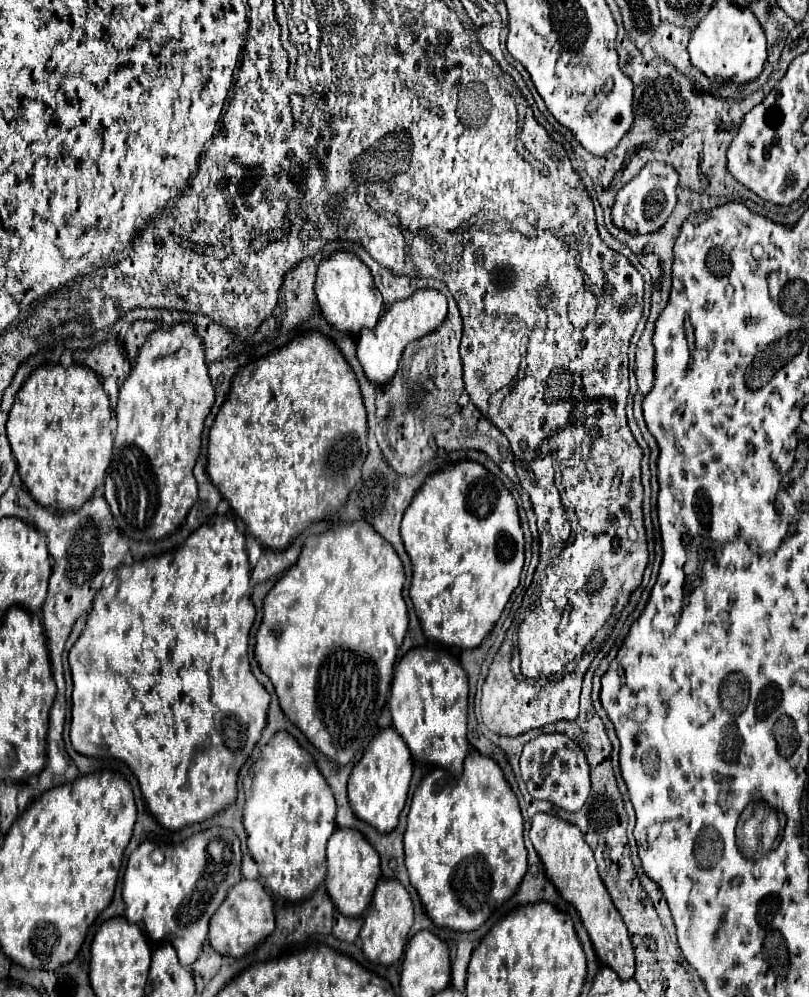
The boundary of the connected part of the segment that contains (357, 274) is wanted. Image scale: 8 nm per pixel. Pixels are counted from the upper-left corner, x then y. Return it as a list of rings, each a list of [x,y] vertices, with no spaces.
[[[334,252],[330,258],[320,262],[316,274],[316,298],[324,318],[338,330],[358,334],[362,328],[374,328],[382,314],[382,296],[374,286],[374,278],[368,266],[352,252]]]

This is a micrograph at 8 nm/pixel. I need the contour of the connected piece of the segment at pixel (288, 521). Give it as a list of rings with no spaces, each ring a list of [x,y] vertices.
[[[310,330],[310,332],[304,332],[304,334],[296,336],[292,342],[288,342],[280,350],[270,352],[268,356],[246,364],[244,368],[240,368],[234,374],[232,384],[230,384],[230,392],[228,392],[228,396],[226,396],[212,428],[210,428],[208,468],[206,468],[206,472],[212,480],[212,484],[230,502],[234,512],[244,520],[244,524],[246,524],[246,528],[252,536],[256,536],[262,542],[262,546],[266,546],[270,550],[284,550],[298,536],[298,532],[308,528],[308,524],[312,524],[314,520],[322,520],[322,518],[326,518],[326,514],[336,512],[340,506],[344,506],[350,490],[354,488],[354,484],[360,478],[360,468],[362,468],[364,458],[368,454],[366,438],[368,438],[366,410],[364,410],[360,386],[358,386],[358,380],[354,378],[354,372],[350,370],[346,358],[342,358],[342,352],[338,350],[338,346],[326,334],[322,334],[318,330]]]

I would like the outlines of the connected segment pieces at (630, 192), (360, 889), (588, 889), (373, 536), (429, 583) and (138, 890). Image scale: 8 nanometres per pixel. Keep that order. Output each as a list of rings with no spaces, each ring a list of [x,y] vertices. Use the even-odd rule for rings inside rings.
[[[662,162],[646,164],[640,170],[640,174],[618,192],[614,208],[612,208],[614,224],[626,232],[630,230],[636,234],[656,232],[660,226],[664,226],[664,222],[668,220],[668,216],[672,214],[676,206],[676,184],[678,184],[678,174],[672,166],[662,164]]]
[[[336,828],[328,840],[326,846],[328,856],[328,874],[326,874],[326,890],[336,904],[336,908],[346,916],[360,916],[366,906],[370,904],[370,898],[374,894],[376,882],[380,878],[380,858],[374,846],[358,832],[358,830],[346,830]]]
[[[538,812],[532,818],[530,840],[532,840],[540,860],[544,864],[548,880],[556,886],[556,890],[560,892],[560,896],[566,902],[576,906],[600,962],[610,966],[620,978],[634,976],[634,970],[636,970],[634,968],[634,952],[632,952],[632,946],[630,946],[628,930],[626,930],[618,910],[614,908],[614,904],[612,904],[612,900],[606,892],[604,882],[598,876],[594,852],[584,842],[584,836],[578,830],[578,826],[574,826],[574,824],[570,824],[570,822],[566,822],[558,816]]]
[[[346,522],[346,524],[334,526],[328,532],[312,534],[310,538],[306,538],[298,562],[282,574],[282,578],[274,584],[274,588],[264,598],[264,618],[262,618],[262,624],[256,632],[256,648],[254,648],[256,660],[258,660],[260,668],[264,670],[264,674],[270,678],[270,682],[274,684],[274,690],[276,690],[278,700],[280,700],[280,708],[286,714],[286,718],[290,722],[294,722],[306,734],[306,738],[314,746],[318,746],[318,750],[322,750],[322,754],[326,754],[328,758],[334,758],[334,762],[354,760],[356,754],[360,754],[368,746],[368,742],[374,738],[374,734],[378,732],[376,720],[378,720],[378,716],[386,704],[398,648],[402,646],[404,634],[408,630],[408,610],[406,610],[406,602],[402,598],[404,582],[406,582],[404,566],[402,566],[402,560],[398,558],[398,554],[394,552],[394,548],[370,524]]]
[[[462,460],[456,464],[448,464],[442,470],[430,474],[426,478],[426,482],[420,486],[418,494],[414,494],[414,502],[410,502],[410,506],[406,508],[406,514],[402,518],[402,542],[404,548],[412,560],[412,584],[410,584],[410,598],[414,602],[414,610],[420,618],[420,624],[424,628],[424,634],[432,640],[444,642],[448,646],[458,646],[458,648],[476,648],[480,646],[480,642],[488,636],[488,632],[494,628],[496,620],[500,618],[506,602],[510,600],[512,592],[516,590],[516,586],[520,584],[520,574],[522,574],[522,566],[524,566],[524,534],[522,534],[522,526],[520,526],[520,514],[518,514],[518,506],[514,496],[510,494],[510,490],[502,484],[502,480],[498,476],[494,476],[492,472],[488,472],[482,464],[472,462],[472,460]]]
[[[214,826],[210,830],[190,836],[180,844],[166,848],[164,852],[166,860],[162,864],[152,862],[150,854],[154,852],[154,848],[156,846],[152,842],[142,842],[128,858],[128,866],[124,872],[124,890],[122,890],[122,898],[126,904],[126,918],[128,922],[134,922],[150,942],[170,942],[176,948],[180,962],[184,966],[190,966],[198,958],[198,952],[206,942],[208,920],[226,898],[228,888],[232,888],[242,878],[240,876],[240,862],[242,862],[240,840],[234,830]]]

